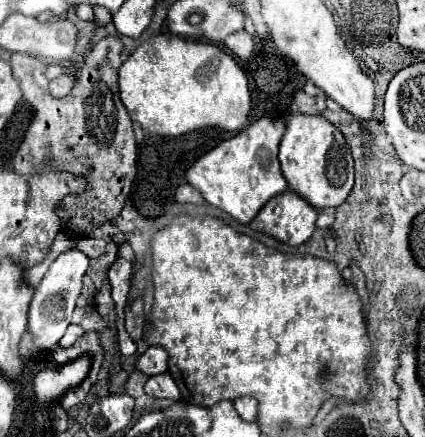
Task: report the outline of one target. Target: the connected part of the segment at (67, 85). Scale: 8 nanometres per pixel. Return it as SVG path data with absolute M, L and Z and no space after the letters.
M56 77L49 85L50 95L52 97L66 97L72 91L74 83L76 83L74 77Z

